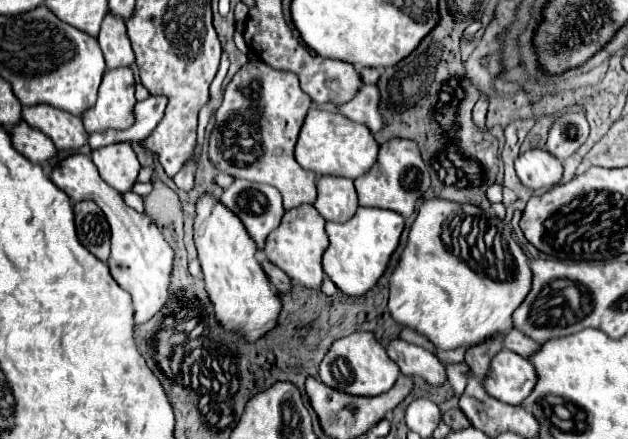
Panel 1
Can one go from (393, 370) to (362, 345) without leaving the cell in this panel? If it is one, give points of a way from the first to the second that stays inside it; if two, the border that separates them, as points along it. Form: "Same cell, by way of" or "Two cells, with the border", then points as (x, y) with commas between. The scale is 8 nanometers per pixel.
Same cell, by way of (375, 361)

